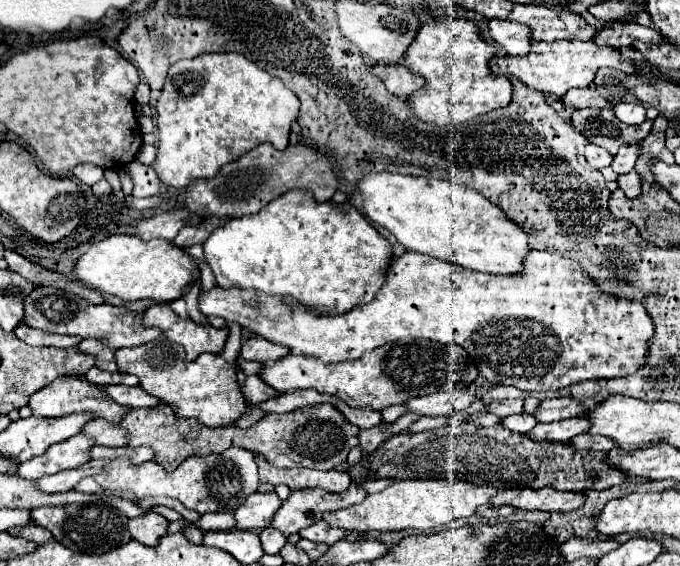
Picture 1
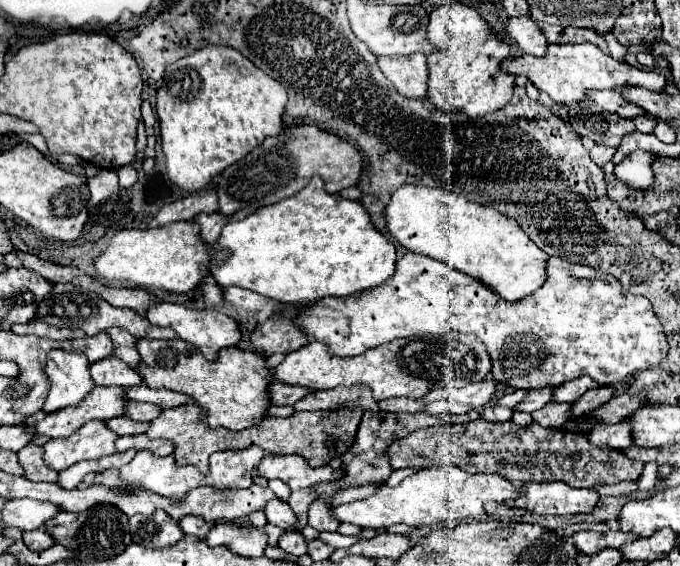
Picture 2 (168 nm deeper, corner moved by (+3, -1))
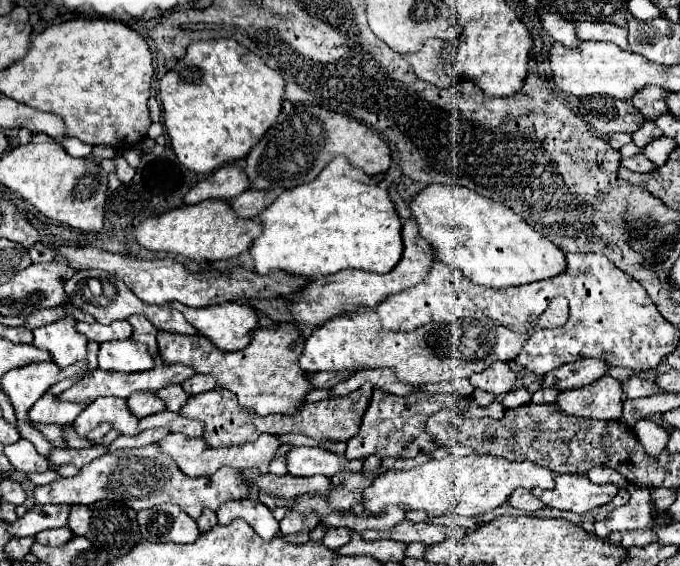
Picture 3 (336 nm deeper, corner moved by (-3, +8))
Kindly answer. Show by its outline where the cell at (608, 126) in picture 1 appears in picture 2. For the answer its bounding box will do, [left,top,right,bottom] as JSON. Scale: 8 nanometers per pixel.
[568,101,636,147]

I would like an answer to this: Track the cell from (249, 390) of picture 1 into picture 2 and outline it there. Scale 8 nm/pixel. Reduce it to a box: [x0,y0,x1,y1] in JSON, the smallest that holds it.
[270,381,312,405]

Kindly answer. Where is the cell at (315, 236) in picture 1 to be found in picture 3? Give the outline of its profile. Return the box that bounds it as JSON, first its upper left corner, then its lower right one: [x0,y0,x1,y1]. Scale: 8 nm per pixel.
[248,156,404,280]

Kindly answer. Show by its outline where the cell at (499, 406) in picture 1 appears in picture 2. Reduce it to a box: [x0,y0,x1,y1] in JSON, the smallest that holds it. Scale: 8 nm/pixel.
[516,385,556,413]

